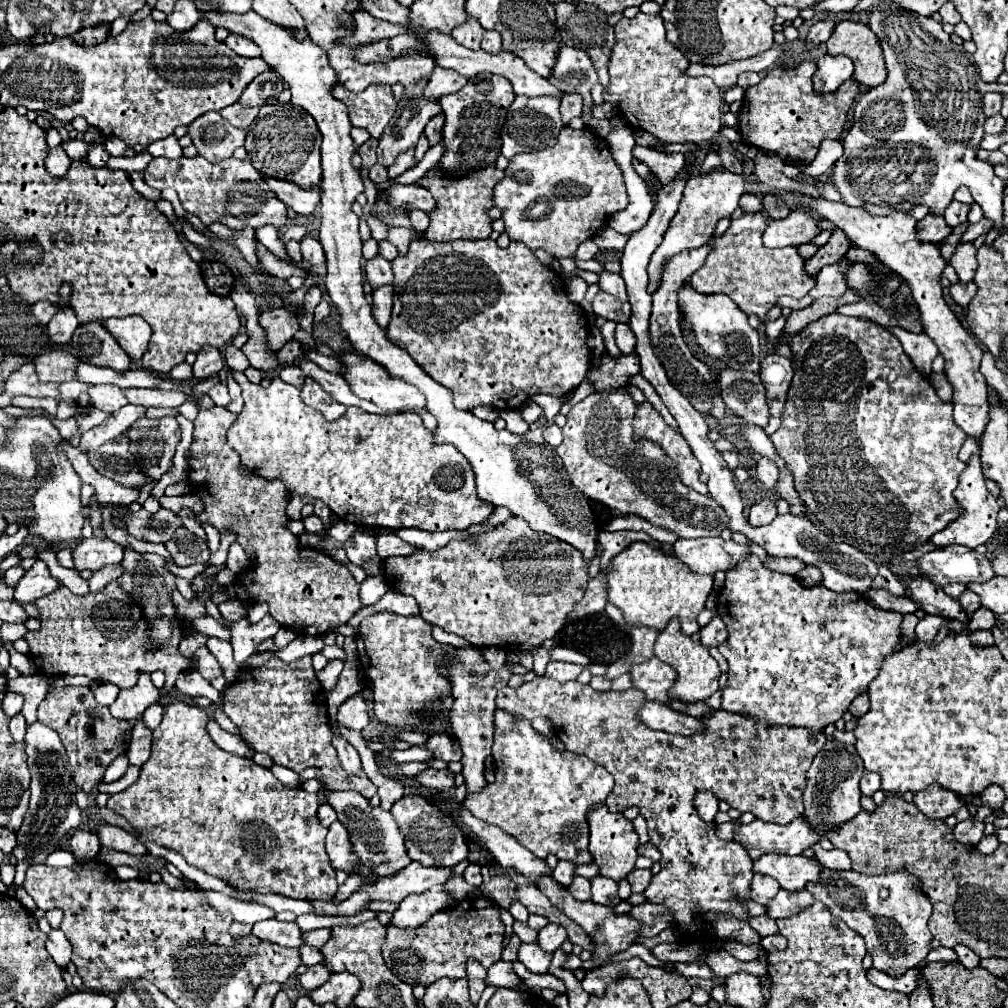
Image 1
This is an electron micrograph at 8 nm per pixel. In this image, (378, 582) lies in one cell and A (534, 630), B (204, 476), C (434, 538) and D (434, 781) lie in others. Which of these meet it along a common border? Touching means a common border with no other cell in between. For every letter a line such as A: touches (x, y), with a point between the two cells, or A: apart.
A: touches (386, 581)
B: touches (359, 595)
C: apart
D: apart

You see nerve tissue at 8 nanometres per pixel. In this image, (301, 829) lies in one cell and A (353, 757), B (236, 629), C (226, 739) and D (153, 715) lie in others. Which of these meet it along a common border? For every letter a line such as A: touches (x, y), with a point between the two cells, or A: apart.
A: apart
B: apart
C: touches (221, 747)
D: touches (160, 721)

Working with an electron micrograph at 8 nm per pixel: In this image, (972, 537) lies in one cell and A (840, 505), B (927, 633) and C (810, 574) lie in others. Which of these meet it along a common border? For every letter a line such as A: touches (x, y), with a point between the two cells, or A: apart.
A: touches (956, 502)
B: apart
C: apart

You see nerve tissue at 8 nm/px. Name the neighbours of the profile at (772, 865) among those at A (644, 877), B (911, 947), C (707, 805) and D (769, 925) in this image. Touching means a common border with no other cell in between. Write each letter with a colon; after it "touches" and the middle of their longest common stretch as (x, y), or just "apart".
A: apart
B: touches (816, 881)
C: apart
D: apart

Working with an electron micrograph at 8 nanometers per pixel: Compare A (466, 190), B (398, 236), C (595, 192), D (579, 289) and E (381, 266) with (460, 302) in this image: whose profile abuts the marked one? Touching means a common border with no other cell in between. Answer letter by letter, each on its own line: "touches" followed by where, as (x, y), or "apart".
A: touches (453, 239)
B: touches (407, 250)
C: touches (524, 245)
D: touches (568, 297)
E: touches (392, 273)

